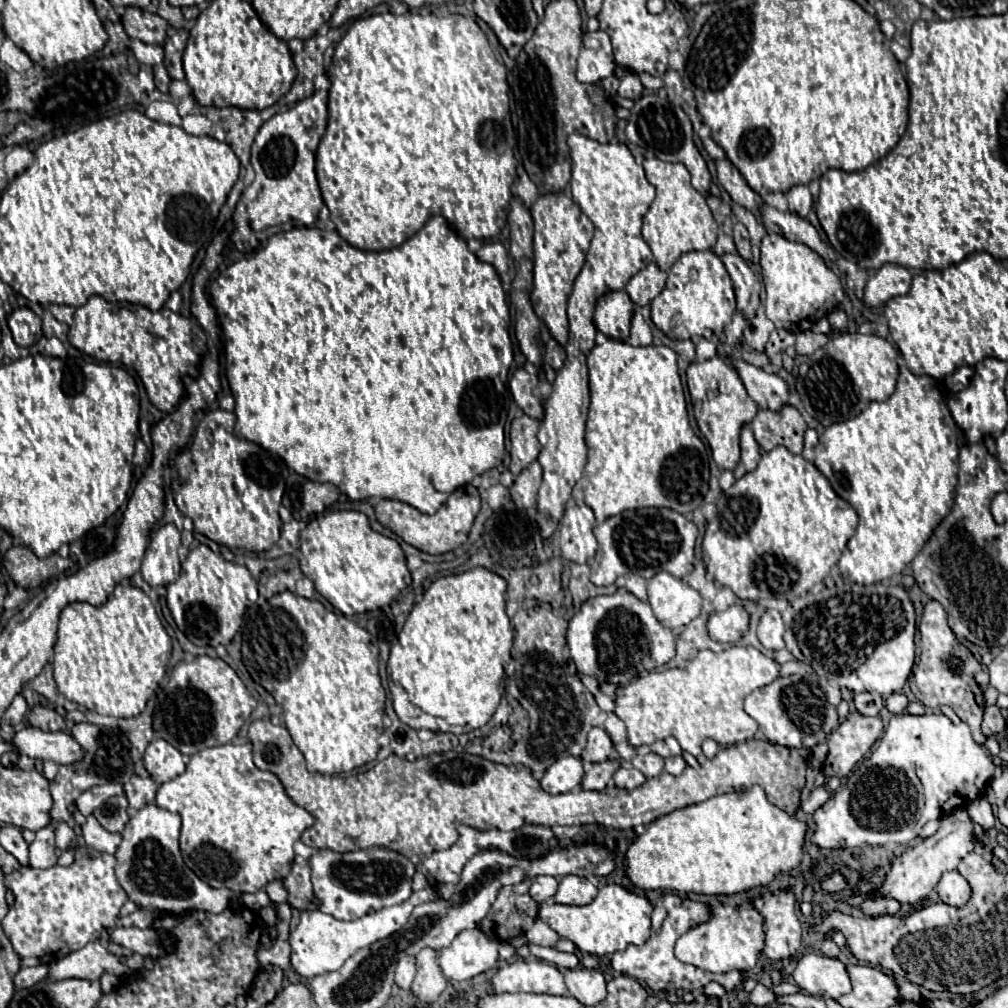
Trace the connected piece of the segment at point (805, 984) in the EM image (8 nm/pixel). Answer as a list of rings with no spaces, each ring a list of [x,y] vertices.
[[[820,953],[804,955],[796,963],[792,977],[804,993],[822,999],[838,999],[850,991],[850,977],[844,963]]]

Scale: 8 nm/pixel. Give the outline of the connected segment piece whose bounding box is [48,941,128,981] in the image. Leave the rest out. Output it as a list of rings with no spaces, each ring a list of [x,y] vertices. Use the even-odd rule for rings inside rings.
[[[92,941],[78,951],[62,957],[60,961],[50,965],[48,979],[62,981],[62,979],[100,979],[102,973],[114,971],[114,975],[124,977],[128,969],[120,963],[120,957],[108,953],[100,941]]]

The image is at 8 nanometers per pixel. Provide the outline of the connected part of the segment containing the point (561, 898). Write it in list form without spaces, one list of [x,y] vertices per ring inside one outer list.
[[[566,875],[560,879],[554,901],[564,905],[588,905],[596,895],[598,887],[590,879],[578,875]]]

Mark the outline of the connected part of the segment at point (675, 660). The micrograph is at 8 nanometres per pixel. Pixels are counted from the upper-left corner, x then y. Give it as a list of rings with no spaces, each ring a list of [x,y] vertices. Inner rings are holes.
[[[742,639],[732,645],[726,643],[731,646],[726,651],[714,653],[704,649],[698,655],[694,645],[680,640],[681,647],[678,648],[677,644],[674,657],[666,665],[649,671],[658,673],[648,673],[646,677],[616,689],[614,713],[624,721],[630,745],[652,745],[654,741],[674,737],[684,751],[692,753],[700,761],[700,743],[706,737],[716,739],[720,745],[732,745],[754,737],[758,723],[744,711],[744,697],[778,679],[778,663],[762,655],[754,645],[744,645]],[[686,649],[692,653],[690,659],[680,655],[682,651],[686,653]]]

